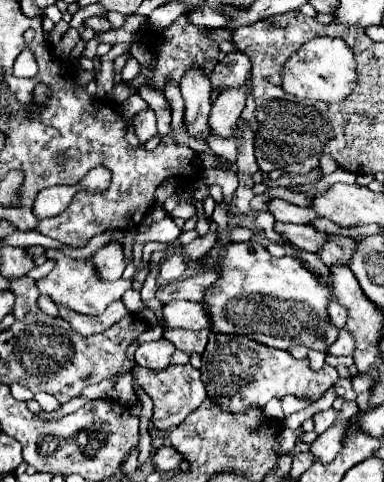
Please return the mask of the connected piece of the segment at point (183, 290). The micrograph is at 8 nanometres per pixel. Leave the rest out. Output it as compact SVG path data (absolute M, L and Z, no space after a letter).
M206 271L198 273L194 277L182 279L182 281L172 281L160 287L156 292L156 299L168 303L174 299L186 299L186 301L202 301L204 291L218 279L218 271Z

